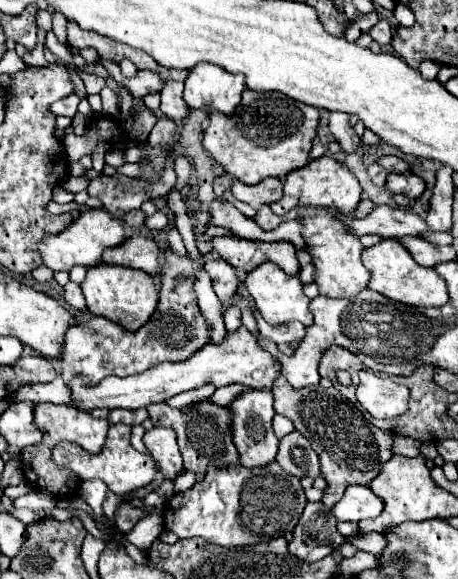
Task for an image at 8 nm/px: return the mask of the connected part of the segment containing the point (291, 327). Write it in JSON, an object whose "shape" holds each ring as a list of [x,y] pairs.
{"shape":[[[254,310],[254,316],[256,316],[256,320],[258,320],[260,334],[262,334],[264,338],[276,342],[276,344],[282,344],[282,342],[300,342],[300,340],[304,338],[304,334],[306,334],[304,324],[294,322],[294,324],[280,324],[280,326],[274,326],[274,328],[272,328],[256,310]]]}

